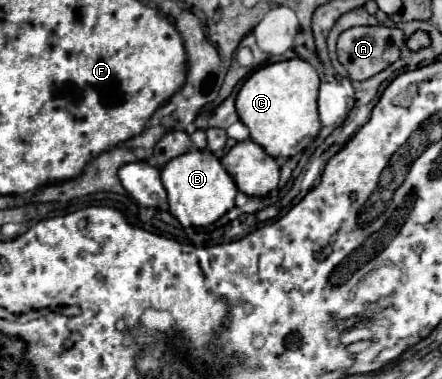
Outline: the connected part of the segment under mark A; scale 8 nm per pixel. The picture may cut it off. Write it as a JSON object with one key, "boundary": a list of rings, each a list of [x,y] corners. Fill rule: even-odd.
{"boundary":[[[352,27],[344,31],[338,39],[338,61],[344,65],[352,81],[364,81],[390,67],[394,61],[398,61],[404,41],[406,33],[398,27]]]}

